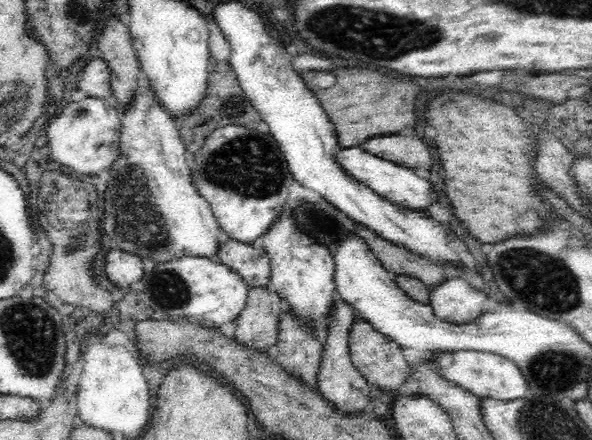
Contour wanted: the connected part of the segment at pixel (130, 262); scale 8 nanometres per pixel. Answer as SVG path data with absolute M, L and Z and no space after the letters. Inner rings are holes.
M114 249L106 255L104 274L117 287L127 289L144 275L143 258L135 253Z

